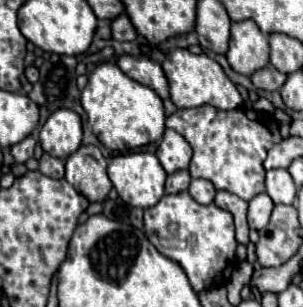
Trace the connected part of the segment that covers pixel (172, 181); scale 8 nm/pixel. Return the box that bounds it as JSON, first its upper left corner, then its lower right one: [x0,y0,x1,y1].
[165,171,191,193]

